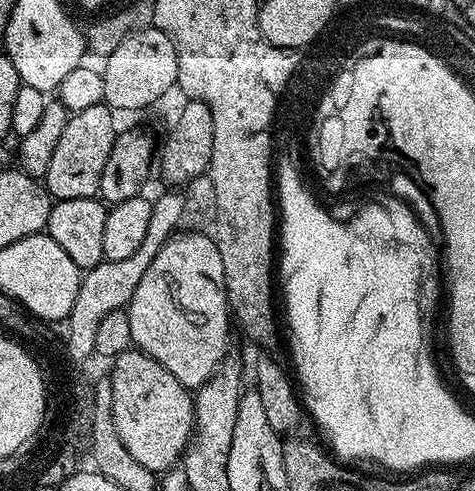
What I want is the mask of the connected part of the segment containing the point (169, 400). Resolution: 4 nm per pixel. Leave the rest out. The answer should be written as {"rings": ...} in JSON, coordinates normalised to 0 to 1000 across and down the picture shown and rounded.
{"rings":[[[272,707],[240,729],[227,774],[236,780],[236,849],[255,902],[303,951],[326,963],[345,963],[360,953],[398,904],[408,868],[408,823],[402,798],[389,792],[328,731],[288,707]]]}

